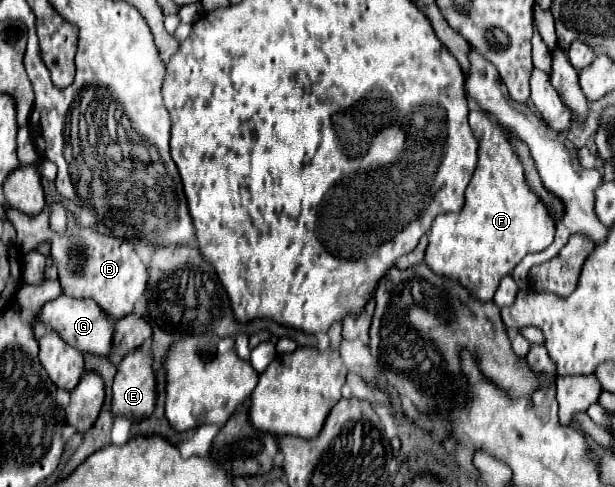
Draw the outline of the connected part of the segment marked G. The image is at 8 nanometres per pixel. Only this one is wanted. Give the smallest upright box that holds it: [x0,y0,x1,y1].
[34,295,114,355]

